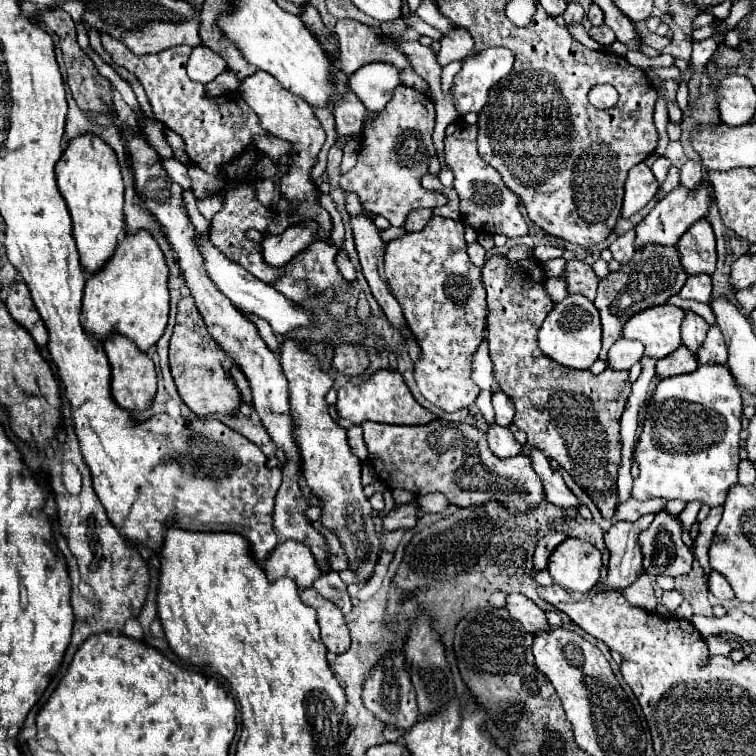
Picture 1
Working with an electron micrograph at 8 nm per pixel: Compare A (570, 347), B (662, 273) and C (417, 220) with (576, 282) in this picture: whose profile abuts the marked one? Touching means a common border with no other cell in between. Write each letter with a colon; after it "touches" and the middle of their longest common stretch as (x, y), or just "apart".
A: touches (582, 295)
B: touches (596, 289)
C: apart

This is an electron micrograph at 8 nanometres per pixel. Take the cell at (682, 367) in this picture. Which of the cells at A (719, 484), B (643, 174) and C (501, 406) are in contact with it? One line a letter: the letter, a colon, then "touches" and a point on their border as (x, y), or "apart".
A: touches (679, 374)
B: apart
C: apart

